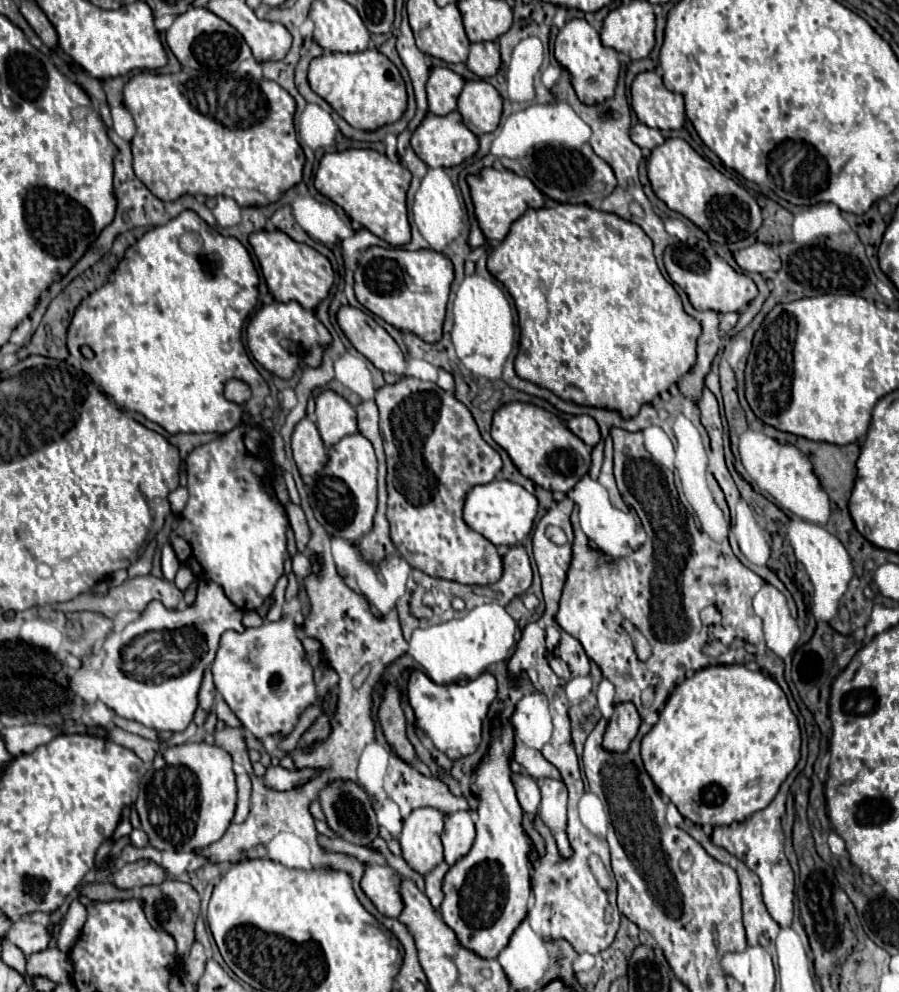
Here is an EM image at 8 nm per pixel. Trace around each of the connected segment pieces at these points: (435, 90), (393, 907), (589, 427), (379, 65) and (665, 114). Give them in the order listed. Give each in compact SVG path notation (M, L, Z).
M436 67L430 71L430 79L426 83L428 107L434 115L442 117L450 111L456 111L458 95L464 87L464 79L448 67Z
M370 865L362 877L364 893L374 901L380 913L388 917L398 917L402 913L402 893L400 893L402 877L390 865Z
M578 415L578 417L572 417L568 423L568 429L580 437L588 447L594 447L598 441L600 441L600 429L598 429L598 423L590 417L590 415Z
M378 49L362 53L326 53L312 59L308 69L308 83L346 123L362 131L374 131L398 121L406 113L406 85L398 67Z
M654 71L636 75L632 83L632 109L638 121L656 129L682 129L686 123L684 97L668 91Z

